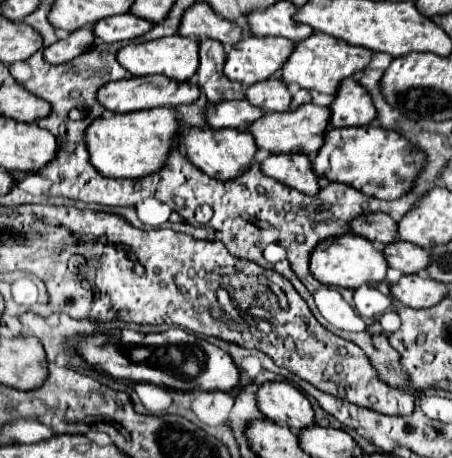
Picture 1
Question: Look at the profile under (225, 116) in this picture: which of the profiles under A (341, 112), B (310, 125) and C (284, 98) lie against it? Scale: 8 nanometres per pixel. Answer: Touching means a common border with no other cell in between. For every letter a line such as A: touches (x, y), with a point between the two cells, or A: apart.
A: apart
B: touches (256, 119)
C: touches (255, 105)

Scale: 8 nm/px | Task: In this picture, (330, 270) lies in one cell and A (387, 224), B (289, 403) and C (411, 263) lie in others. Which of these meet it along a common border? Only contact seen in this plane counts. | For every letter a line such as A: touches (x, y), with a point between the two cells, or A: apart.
A: touches (366, 238)
B: apart
C: touches (384, 257)

